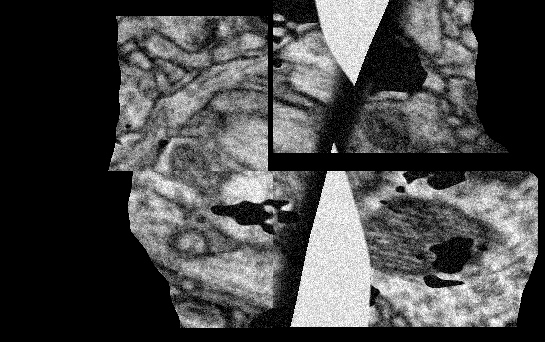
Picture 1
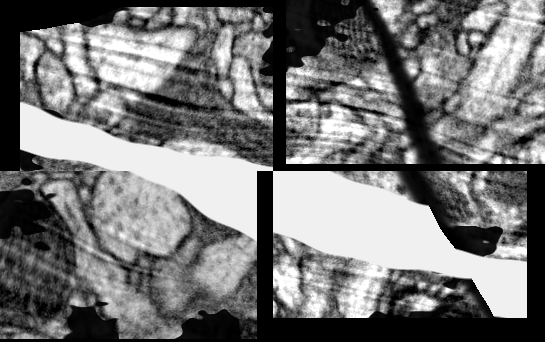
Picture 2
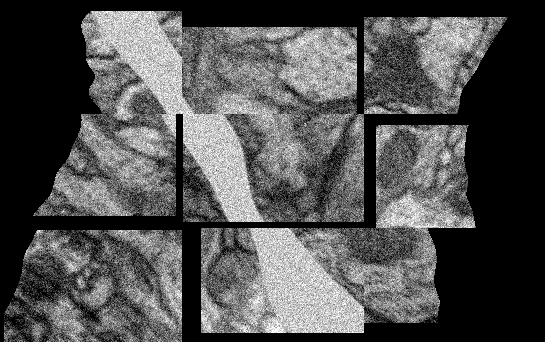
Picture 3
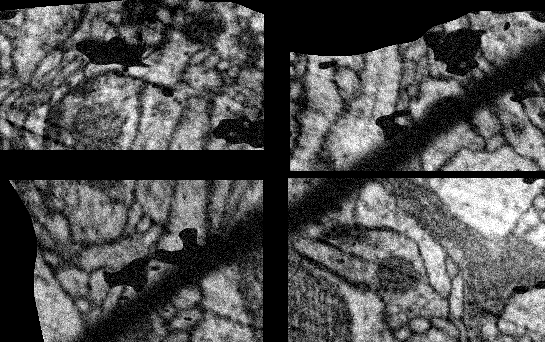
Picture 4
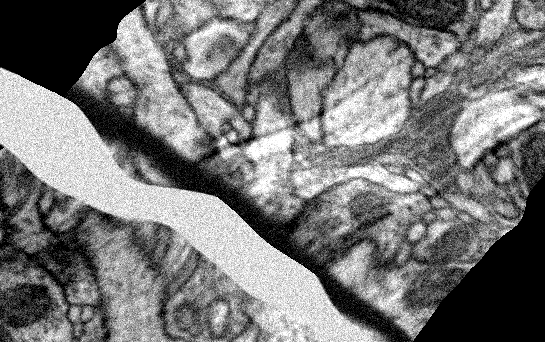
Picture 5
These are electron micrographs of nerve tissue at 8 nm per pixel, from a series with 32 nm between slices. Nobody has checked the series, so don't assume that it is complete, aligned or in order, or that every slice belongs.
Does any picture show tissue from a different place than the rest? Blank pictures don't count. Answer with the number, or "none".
none

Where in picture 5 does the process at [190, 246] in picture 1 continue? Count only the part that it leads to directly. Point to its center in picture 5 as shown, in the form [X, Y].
[124, 92]

